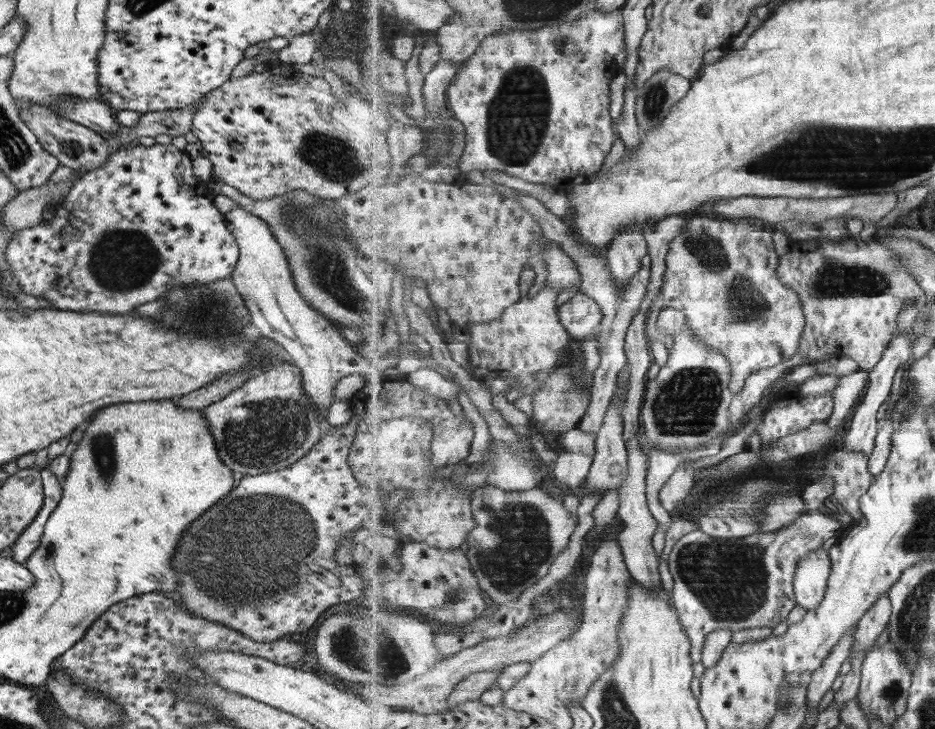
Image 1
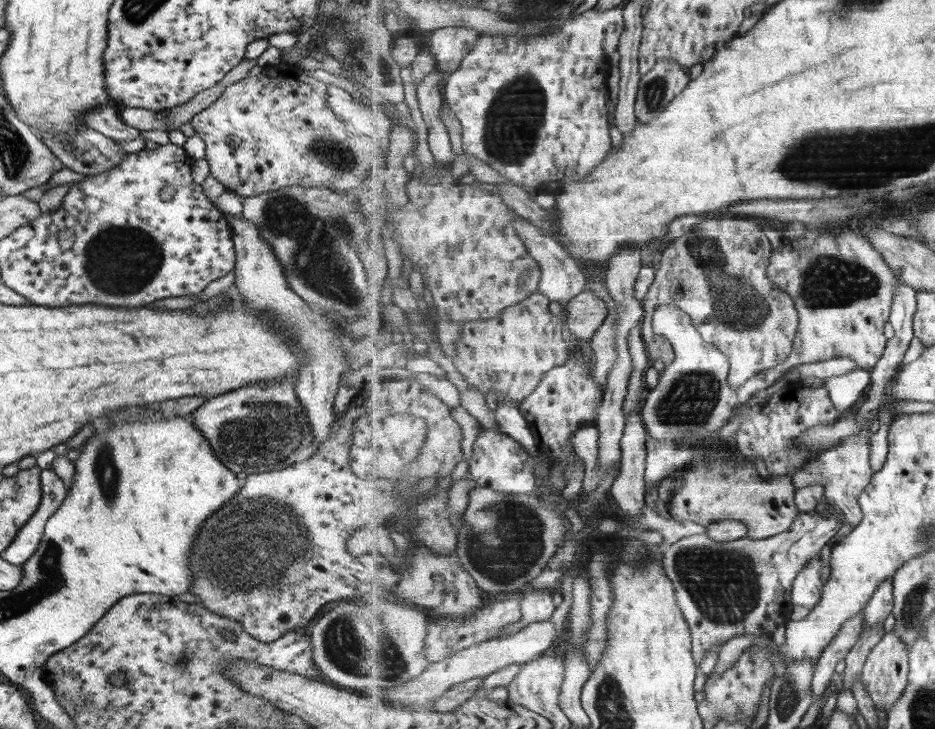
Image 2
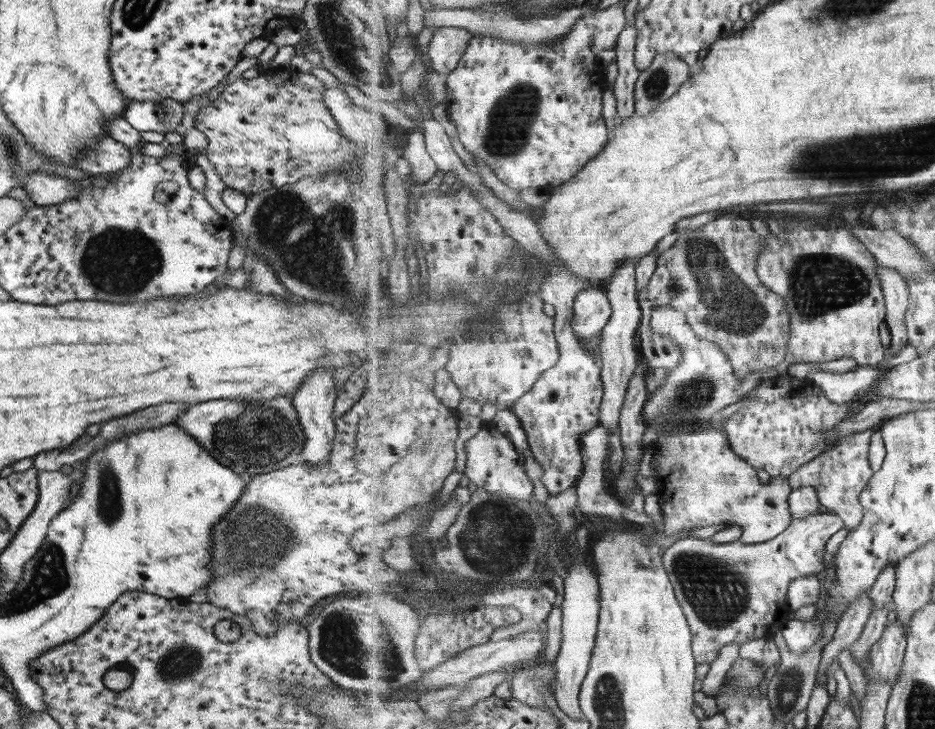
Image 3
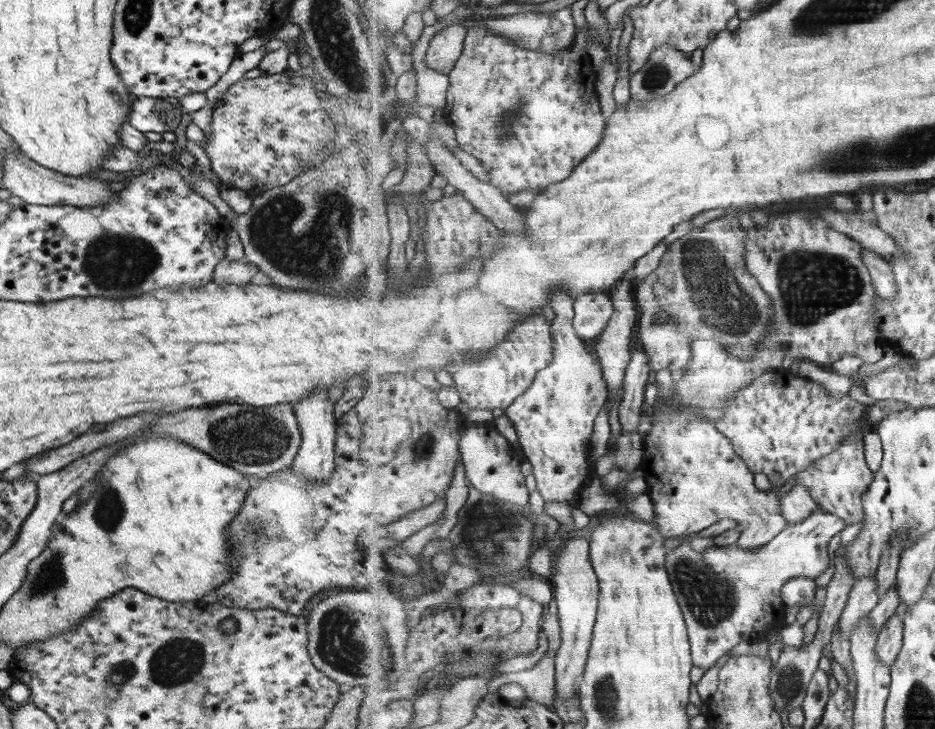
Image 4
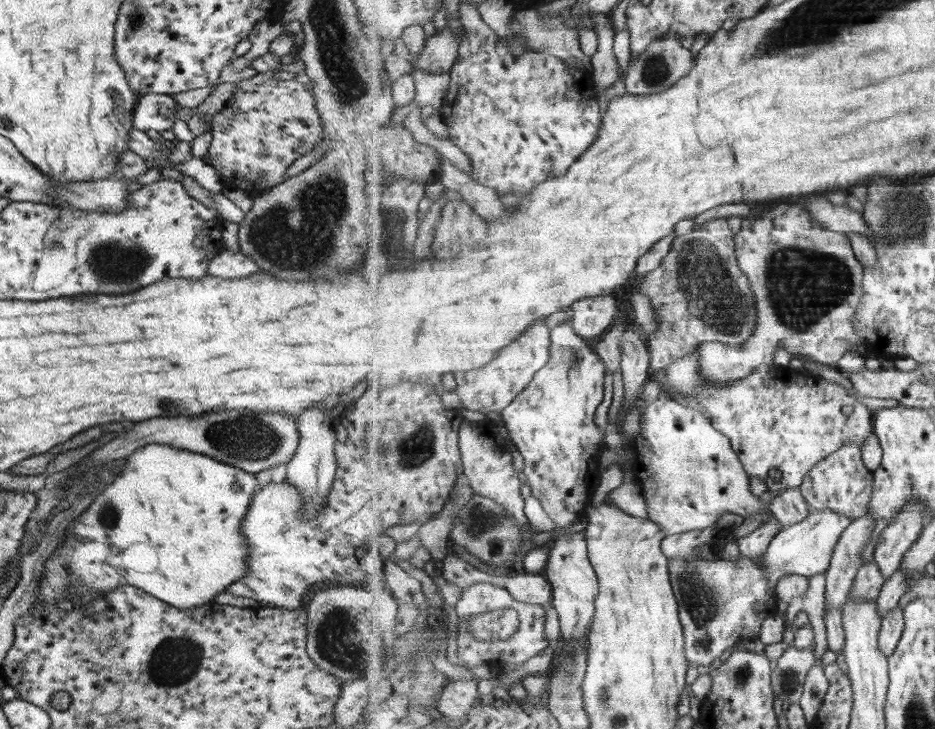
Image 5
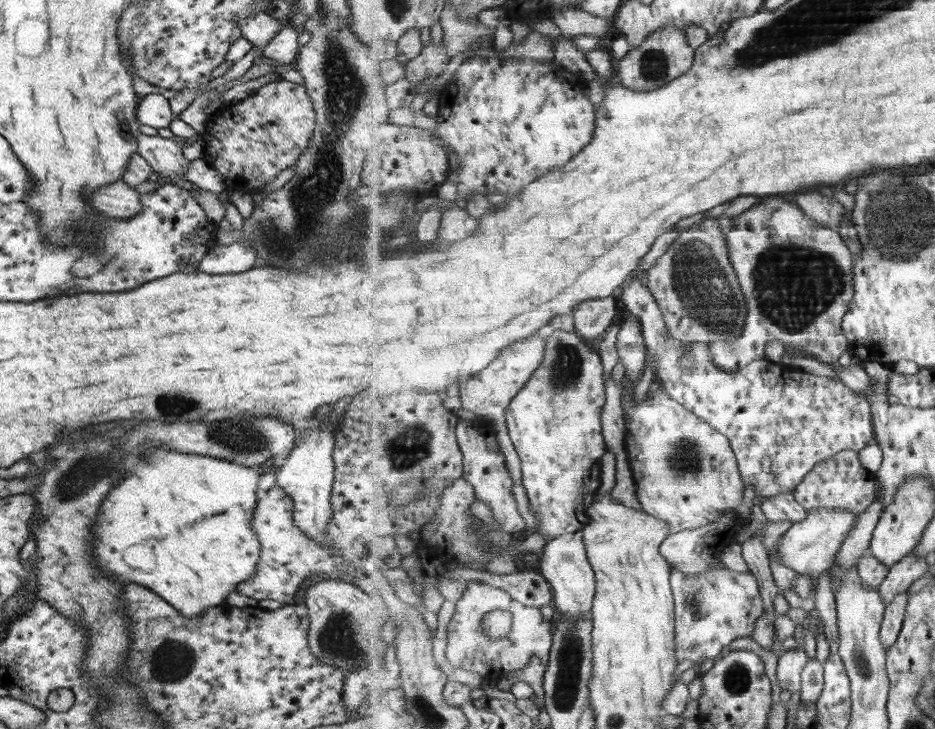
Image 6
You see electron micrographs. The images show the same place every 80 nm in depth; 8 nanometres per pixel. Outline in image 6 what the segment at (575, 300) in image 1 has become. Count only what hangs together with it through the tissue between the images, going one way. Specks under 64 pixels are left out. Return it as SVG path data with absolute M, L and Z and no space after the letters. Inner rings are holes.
M617 297L593 299L582 302L574 310L574 328L582 338L597 338L615 322L617 316Z

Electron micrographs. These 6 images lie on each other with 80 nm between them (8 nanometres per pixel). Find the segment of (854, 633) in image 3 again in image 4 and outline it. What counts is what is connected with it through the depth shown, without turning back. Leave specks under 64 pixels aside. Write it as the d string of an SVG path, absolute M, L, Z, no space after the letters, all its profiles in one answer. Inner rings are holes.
M876 574L857 579L838 624L841 635L845 639L851 638L855 629L858 628L860 620L870 614L879 604L880 598Z

